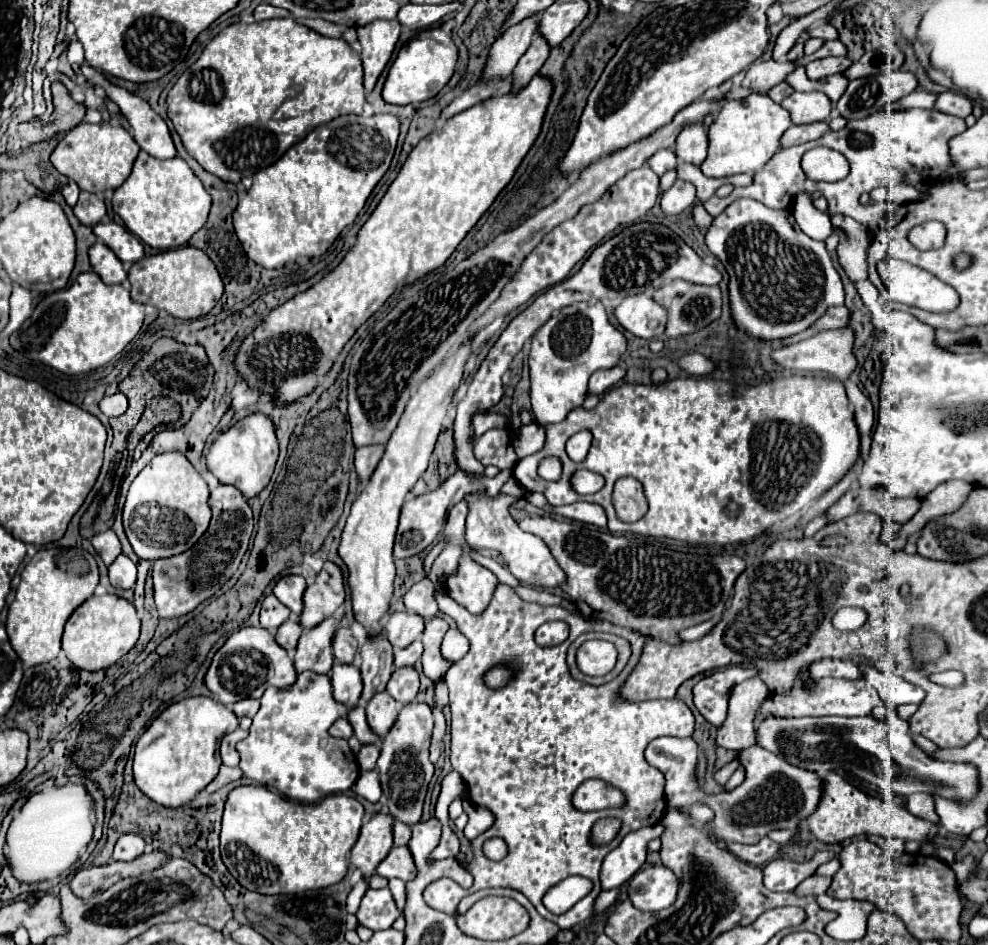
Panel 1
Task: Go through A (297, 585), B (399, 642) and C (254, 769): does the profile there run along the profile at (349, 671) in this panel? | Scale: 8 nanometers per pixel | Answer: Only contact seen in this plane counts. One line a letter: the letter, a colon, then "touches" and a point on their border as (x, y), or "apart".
A: apart
B: apart
C: touches (332, 693)

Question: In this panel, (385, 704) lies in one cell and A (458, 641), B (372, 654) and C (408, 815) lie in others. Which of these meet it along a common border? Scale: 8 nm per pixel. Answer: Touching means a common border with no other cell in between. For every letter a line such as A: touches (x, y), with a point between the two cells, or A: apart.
A: apart
B: touches (374, 694)
C: touches (393, 723)

